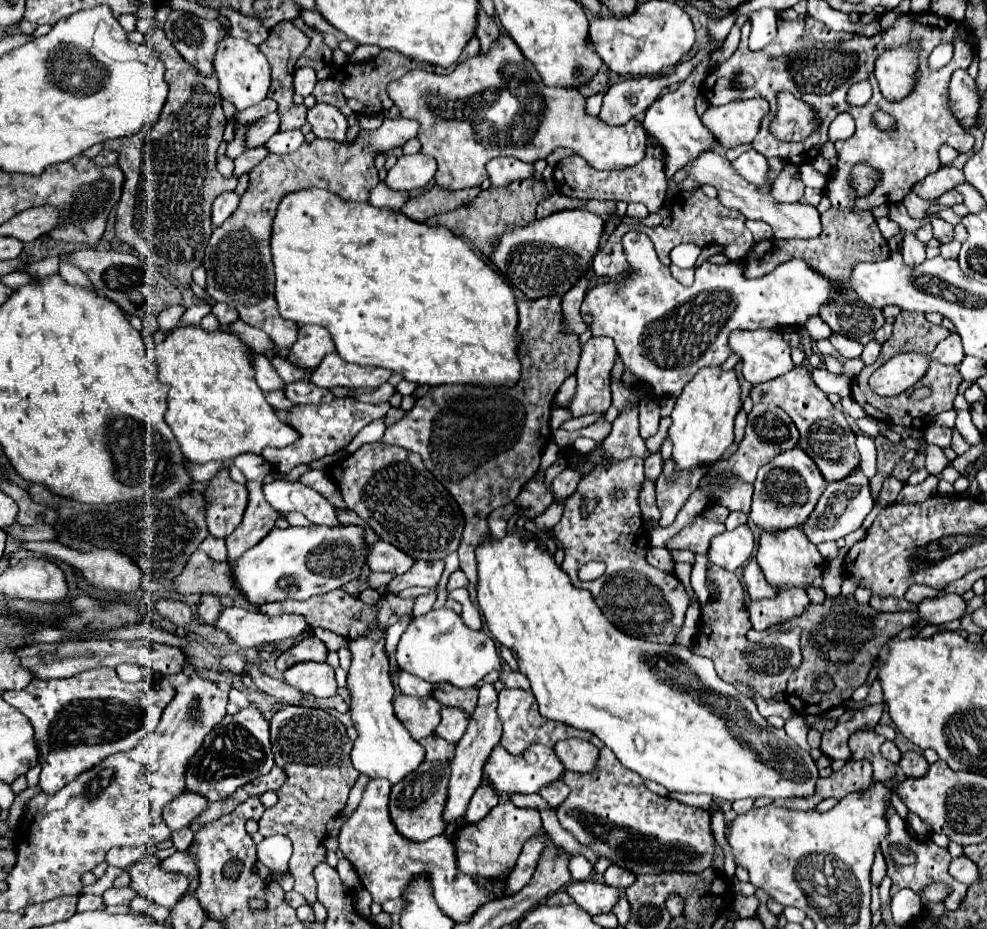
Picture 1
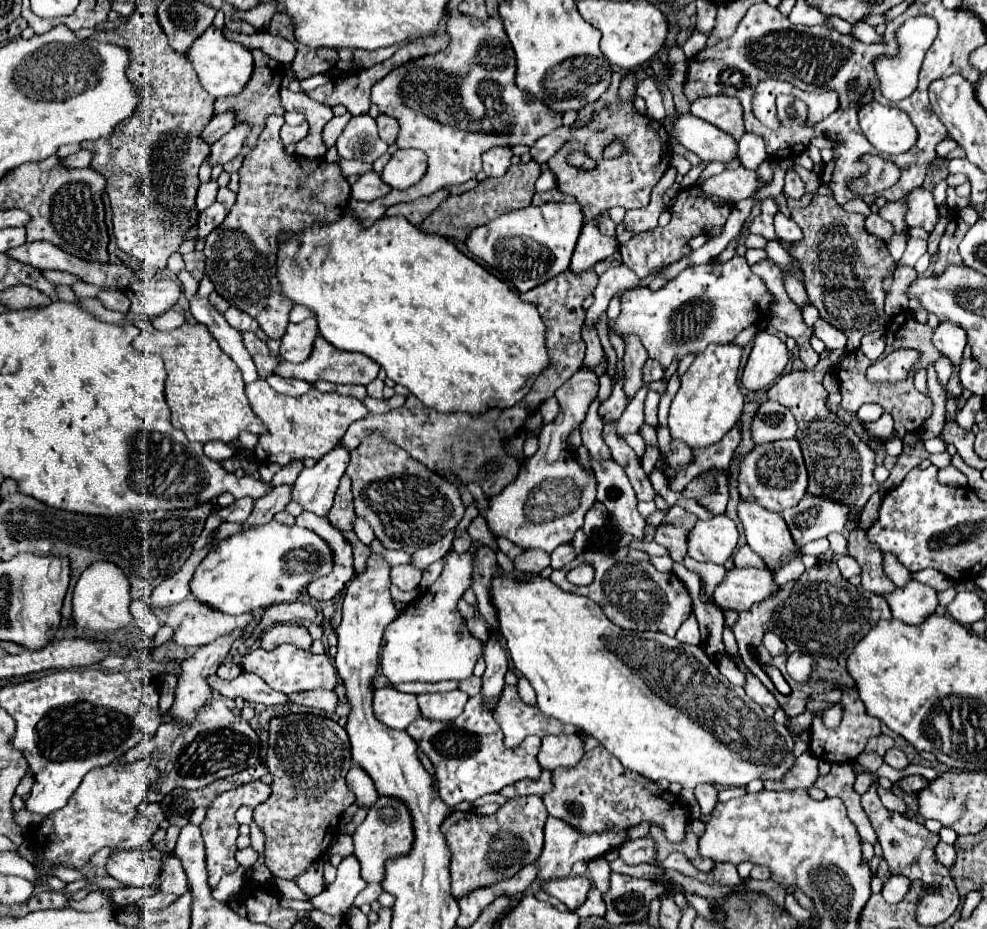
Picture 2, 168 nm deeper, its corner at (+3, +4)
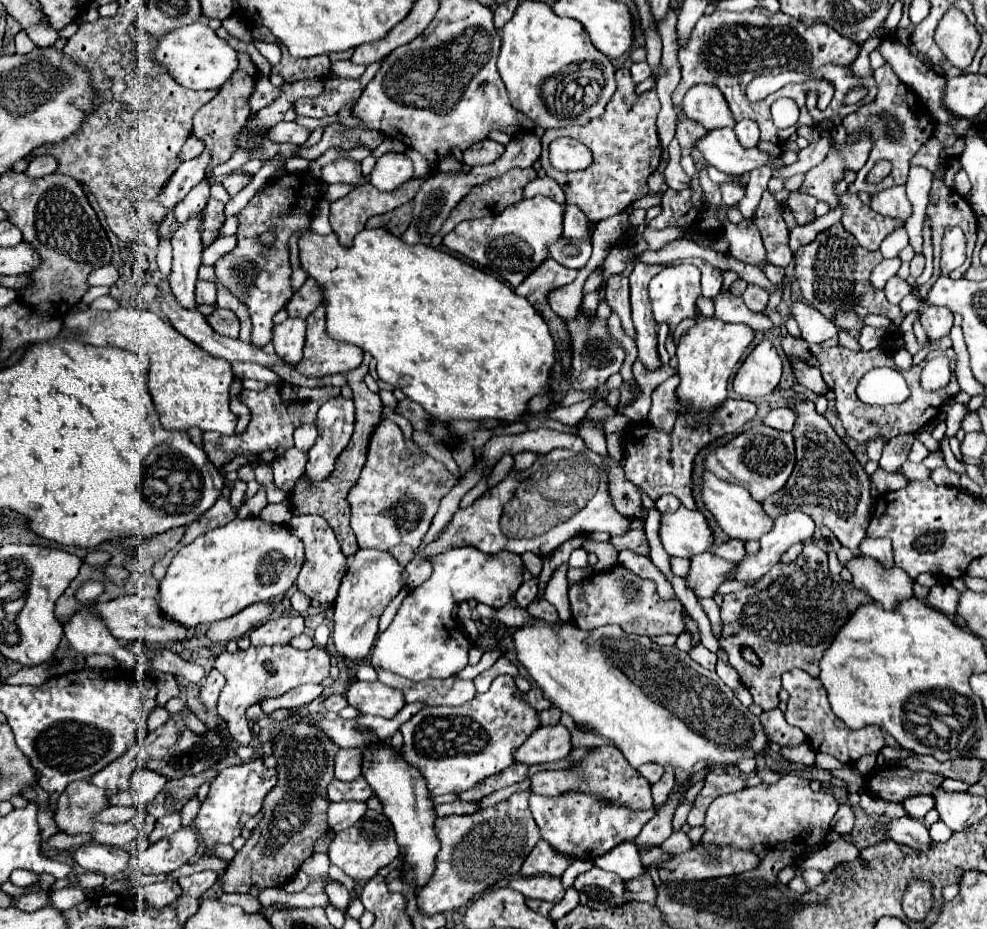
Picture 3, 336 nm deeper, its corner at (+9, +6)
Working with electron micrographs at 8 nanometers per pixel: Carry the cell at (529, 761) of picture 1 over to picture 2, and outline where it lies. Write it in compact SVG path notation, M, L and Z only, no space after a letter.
M475 695L467 701L465 711L455 717L455 721L425 721L425 717L419 717L407 727L407 733L431 759L439 795L449 807L455 807L461 801L473 801L487 793L497 793L505 785L513 785L521 779L537 779L541 775L537 763L541 739L529 735L515 749L505 747L501 727L493 717L495 709L487 709L485 703L483 697Z

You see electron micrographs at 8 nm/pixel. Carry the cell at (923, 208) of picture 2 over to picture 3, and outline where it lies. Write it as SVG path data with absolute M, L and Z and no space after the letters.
M897 185L881 191L877 197L871 199L871 209L887 217L897 217L901 221L907 221L913 213L911 203L905 195L905 185Z

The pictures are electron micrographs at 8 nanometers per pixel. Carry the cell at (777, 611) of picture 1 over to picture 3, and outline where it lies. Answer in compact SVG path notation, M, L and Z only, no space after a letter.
M711 551L695 555L691 559L691 571L687 577L687 587L691 587L699 597L715 597L719 585L729 581L731 573L737 569L735 563L713 555Z

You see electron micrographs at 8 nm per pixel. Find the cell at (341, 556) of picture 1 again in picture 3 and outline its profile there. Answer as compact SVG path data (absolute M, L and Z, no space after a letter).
M259 517L245 521L233 519L225 527L197 537L173 557L169 571L161 581L159 605L169 619L185 627L221 621L253 603L271 601L273 597L283 595L291 583L295 583L303 563L303 543L289 527Z

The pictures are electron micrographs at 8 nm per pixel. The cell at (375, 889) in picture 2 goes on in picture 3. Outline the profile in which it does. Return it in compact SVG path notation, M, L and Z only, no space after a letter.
M329 881L325 887L325 893L329 895L329 901L335 907L339 907L341 911L347 911L347 907L349 907L349 891L345 889L345 885Z

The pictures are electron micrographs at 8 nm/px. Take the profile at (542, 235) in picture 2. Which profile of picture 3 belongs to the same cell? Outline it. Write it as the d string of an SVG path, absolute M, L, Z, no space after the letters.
M537 195L533 199L523 199L521 203L509 205L499 215L461 221L451 233L443 237L443 245L479 263L483 269L487 269L497 279L509 283L511 287L517 287L549 257L549 245L561 239L563 213L563 205L555 203L549 197Z

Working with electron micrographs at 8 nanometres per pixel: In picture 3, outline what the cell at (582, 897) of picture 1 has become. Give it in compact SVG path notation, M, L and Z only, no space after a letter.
M553 875L519 877L519 879L509 881L509 887L517 889L525 897L551 901L551 903L559 903L563 899L563 895L565 895L565 885L561 883L559 877L553 877Z

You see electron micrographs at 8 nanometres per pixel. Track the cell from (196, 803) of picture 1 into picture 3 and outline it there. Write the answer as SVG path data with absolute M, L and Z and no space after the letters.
M107 807L99 815L99 819L103 823L125 823L125 821L129 821L133 817L137 817L137 809L135 807Z

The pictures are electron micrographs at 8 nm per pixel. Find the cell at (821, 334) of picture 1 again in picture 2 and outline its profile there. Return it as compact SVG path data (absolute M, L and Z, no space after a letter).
M783 277L783 285L785 285L785 291L787 291L787 295L791 297L791 301L801 307L803 301L807 299L807 293L805 293L803 283L799 283L799 281L793 279L793 277Z

